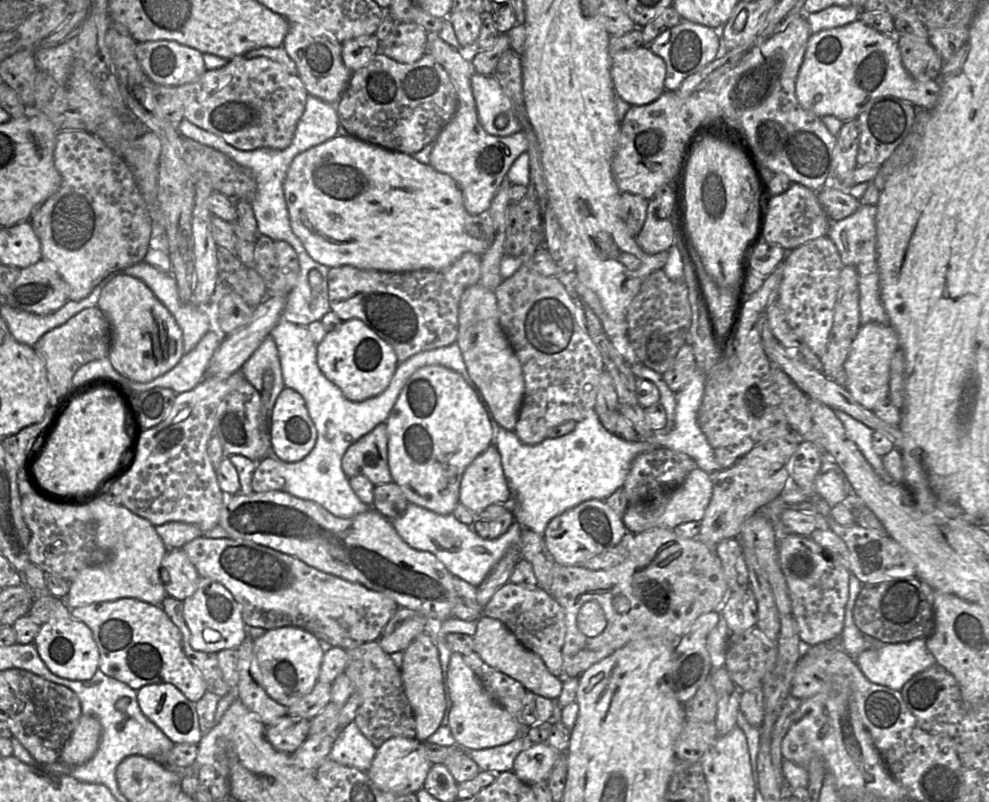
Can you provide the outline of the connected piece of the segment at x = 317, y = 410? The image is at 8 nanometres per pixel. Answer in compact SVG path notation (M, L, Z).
M280 318L270 332L275 341L285 387L297 391L304 399L309 416L317 430L312 451L298 462L284 462L272 451L279 474L284 480L284 491L304 500L314 501L336 517L350 518L371 507L364 504L352 490L349 478L343 472L341 462L346 450L378 424L385 423L397 398L409 377L418 369L429 365L441 365L461 374L474 389L480 402L489 412L488 405L476 384L469 377L460 347L455 342L449 346L423 351L399 363L389 386L379 395L361 402L348 400L339 387L329 381L317 364L317 344L306 326L299 326Z

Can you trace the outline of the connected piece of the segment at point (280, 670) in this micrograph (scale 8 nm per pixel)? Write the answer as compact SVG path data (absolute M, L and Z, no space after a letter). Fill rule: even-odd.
M284 626L267 630L253 640L255 678L269 697L288 708L315 686L323 655L319 639L302 628Z

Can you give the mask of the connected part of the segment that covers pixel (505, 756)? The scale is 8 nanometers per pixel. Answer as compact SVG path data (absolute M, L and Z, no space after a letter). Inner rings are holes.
M517 737L507 744L466 751L470 758L476 762L480 771L499 774L513 770L516 757L524 750L524 743L522 737Z

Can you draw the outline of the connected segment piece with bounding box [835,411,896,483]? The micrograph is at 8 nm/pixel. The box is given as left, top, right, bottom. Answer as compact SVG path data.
M842 411L835 412L842 422L847 436L856 444L865 459L873 467L876 474L887 483L896 483L885 470L882 458L879 457L873 450L873 430Z

